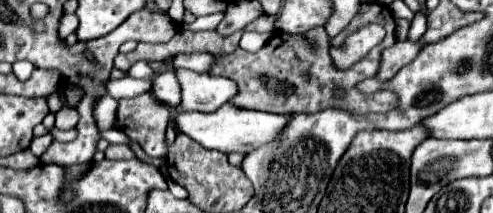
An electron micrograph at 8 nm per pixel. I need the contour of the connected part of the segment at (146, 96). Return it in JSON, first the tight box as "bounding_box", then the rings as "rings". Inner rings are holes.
{"bounding_box":[114,91,170,157],"rings":[[[148,91],[139,95],[139,97],[132,97],[132,99],[120,99],[118,101],[118,113],[116,113],[116,121],[114,127],[120,129],[122,133],[126,133],[132,141],[140,143],[140,147],[144,149],[146,155],[150,157],[164,157],[166,155],[166,127],[170,121],[170,111],[166,105],[162,105],[160,101],[156,101],[152,97],[152,92]]]}

